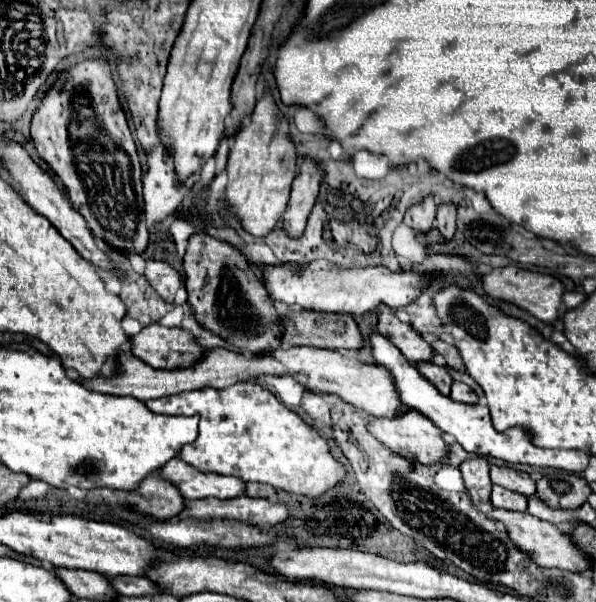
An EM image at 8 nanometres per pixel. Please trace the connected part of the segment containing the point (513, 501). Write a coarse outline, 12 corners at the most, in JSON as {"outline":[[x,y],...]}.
{"outline":[[493,485],[491,501],[499,509],[527,511],[527,497]]}

